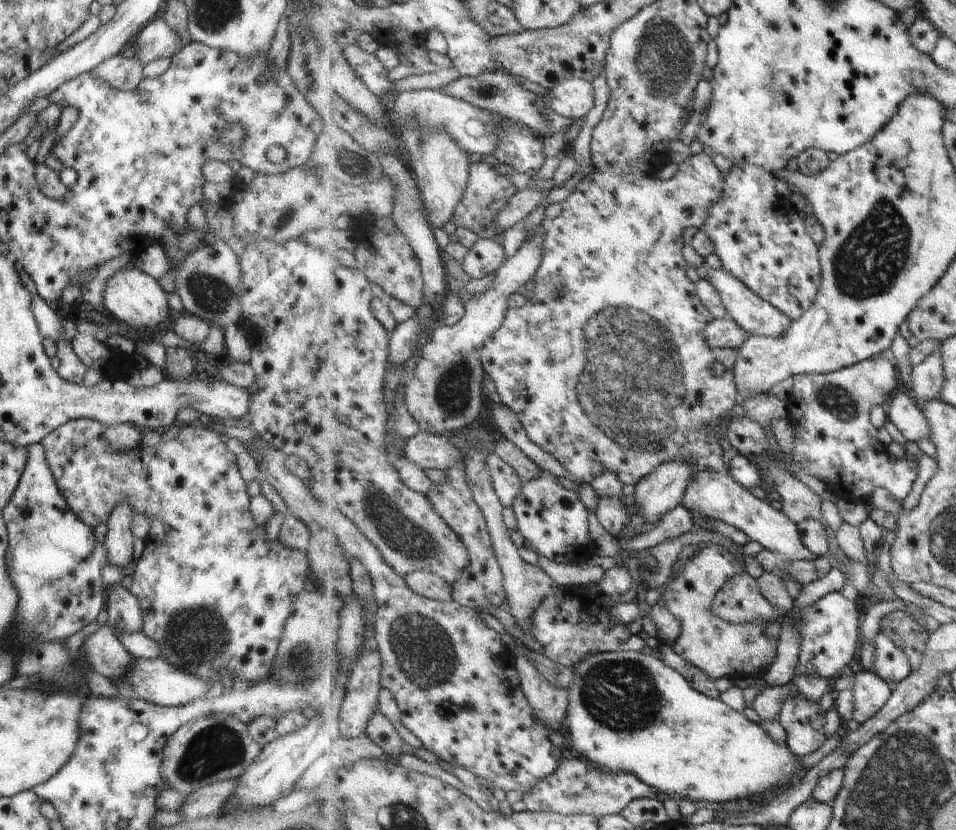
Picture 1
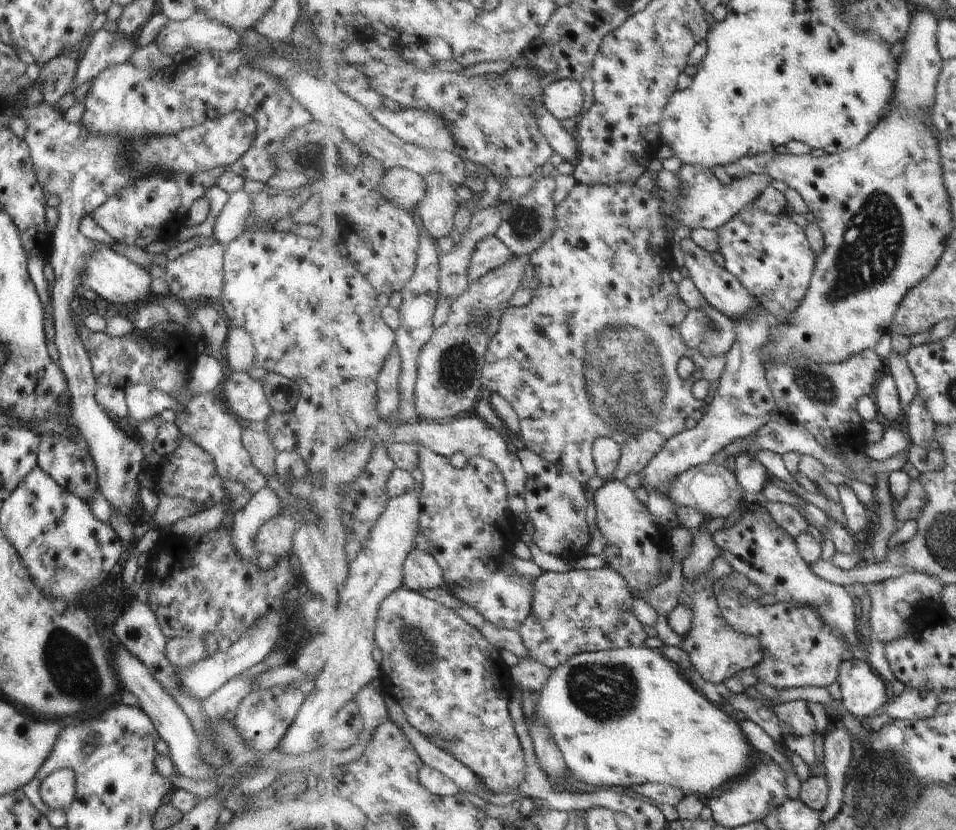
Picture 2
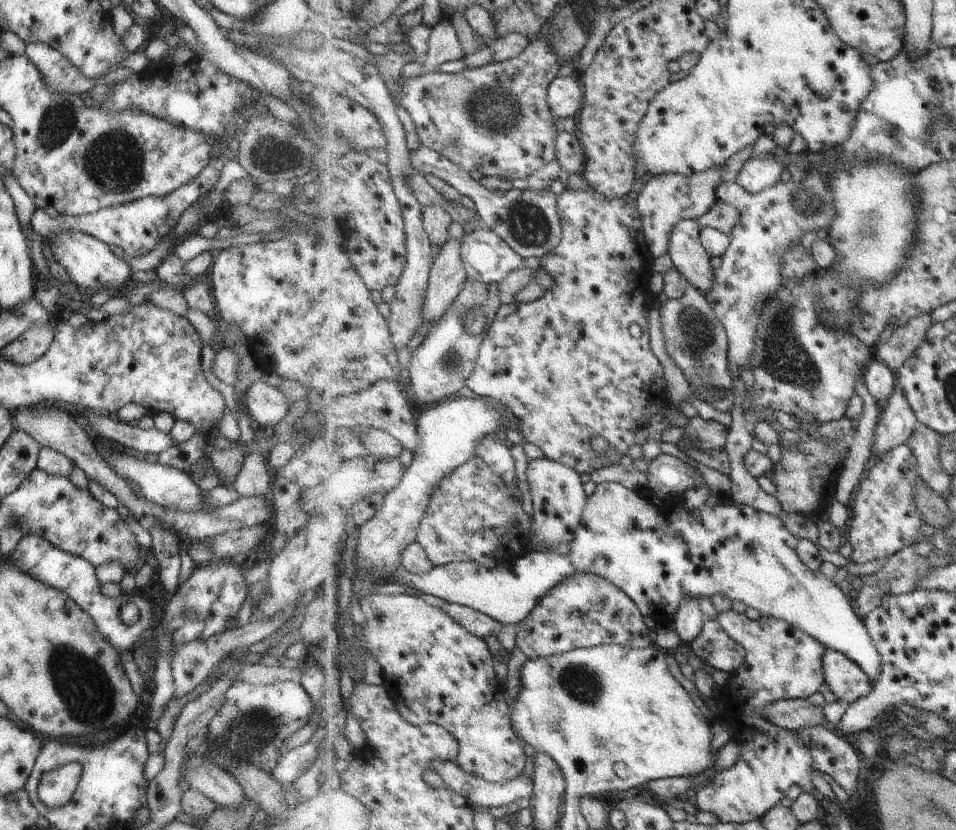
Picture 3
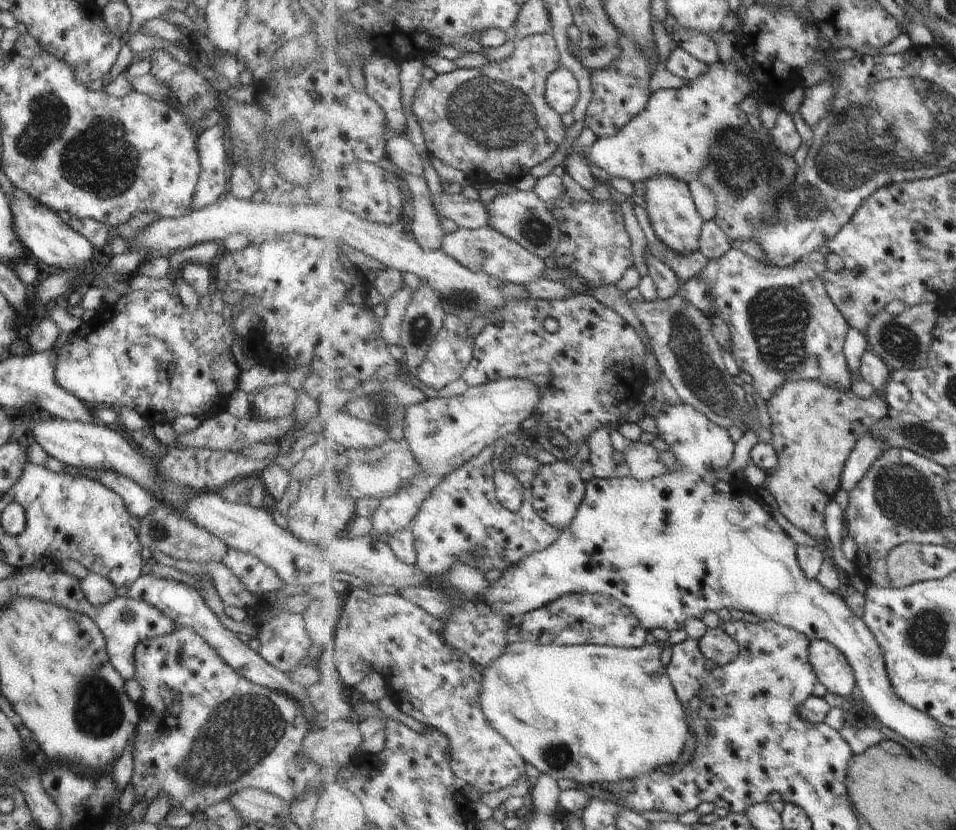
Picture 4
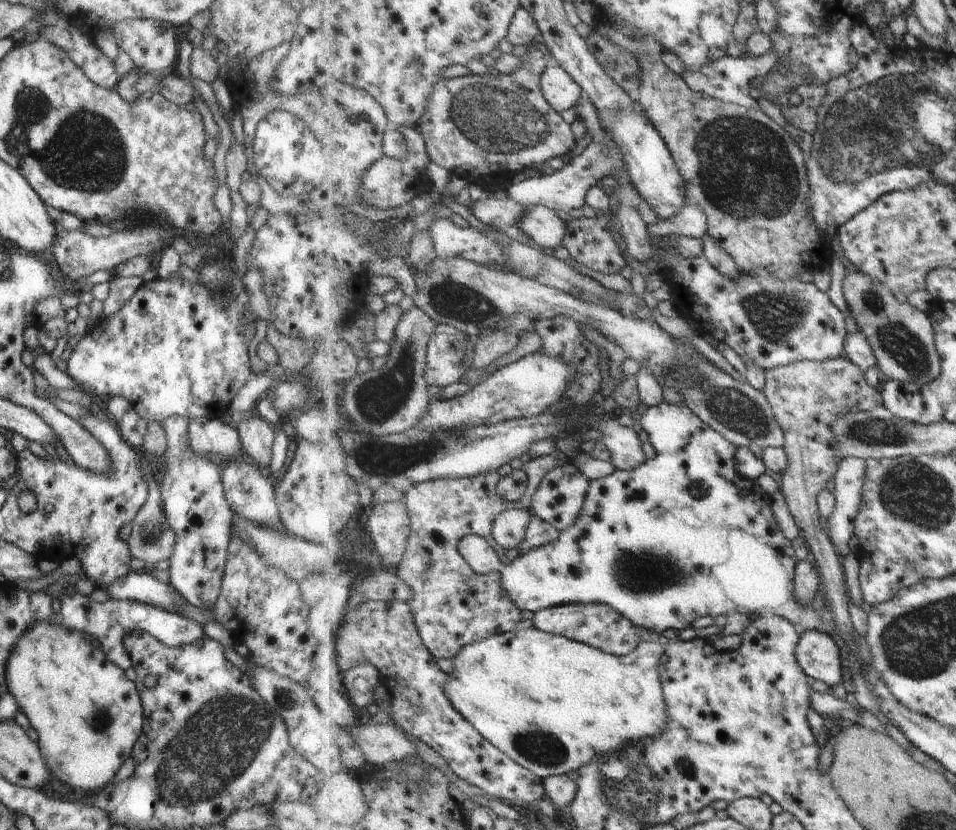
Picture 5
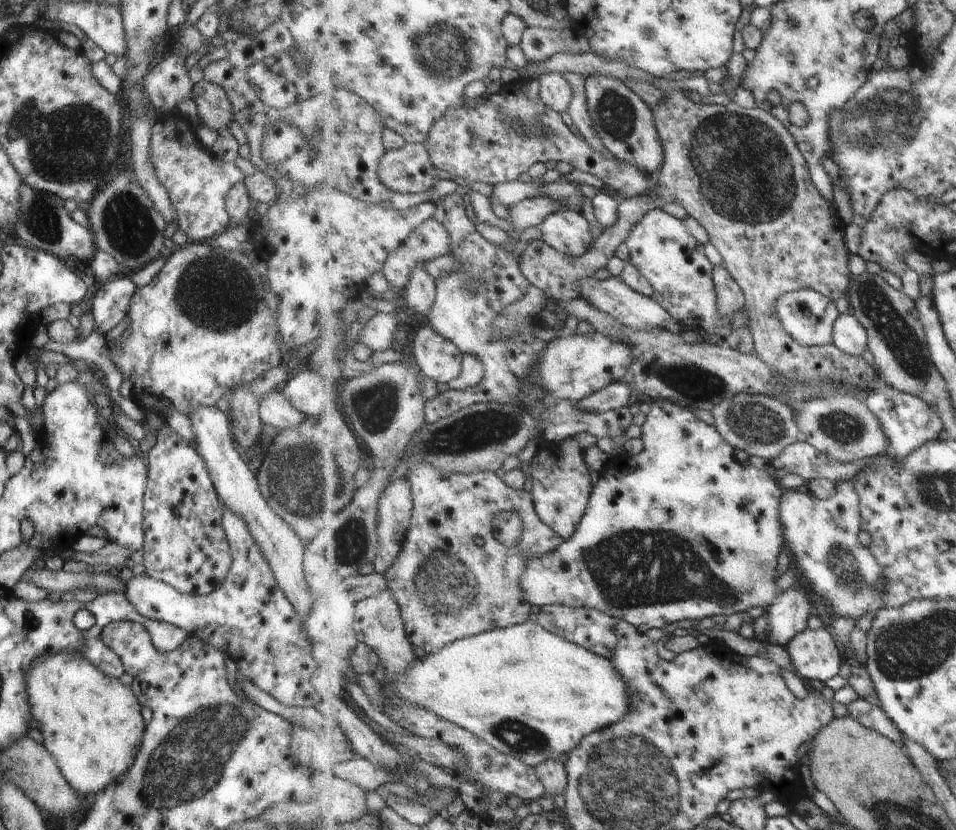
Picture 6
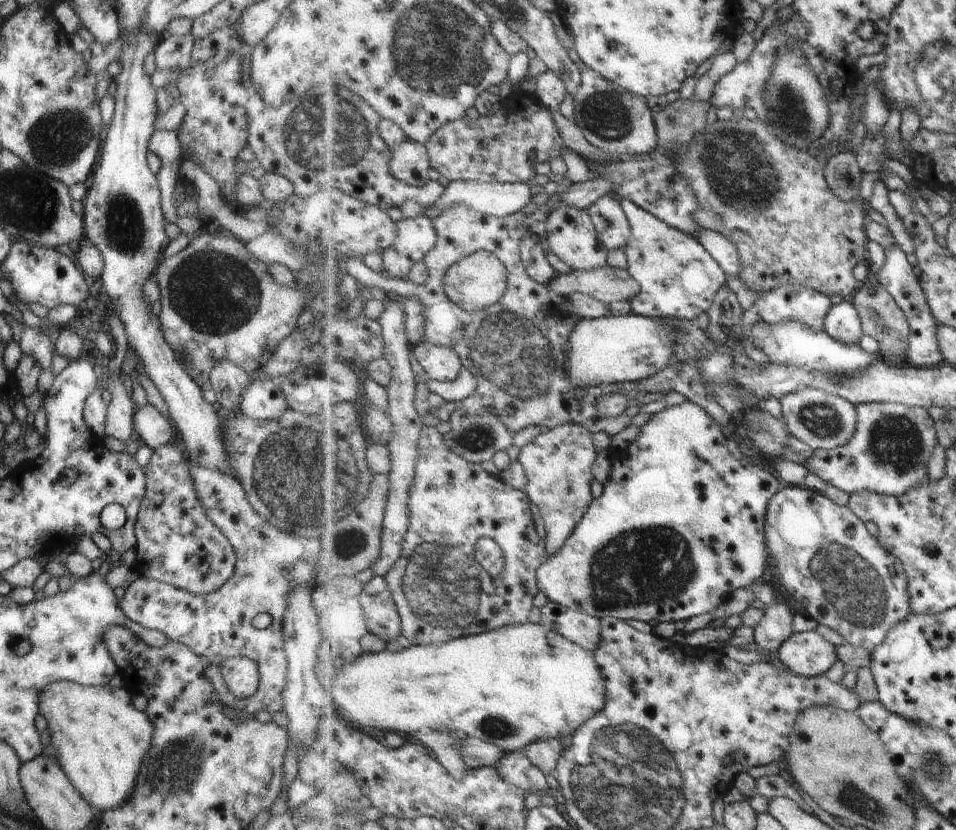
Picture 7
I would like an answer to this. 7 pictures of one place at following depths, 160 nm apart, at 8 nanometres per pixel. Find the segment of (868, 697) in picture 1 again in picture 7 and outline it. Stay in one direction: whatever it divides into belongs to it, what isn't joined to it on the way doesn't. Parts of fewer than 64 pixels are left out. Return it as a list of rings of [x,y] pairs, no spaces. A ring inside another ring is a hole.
[[[815,631],[793,634],[778,653],[783,666],[806,678],[823,675],[839,662],[835,646]]]

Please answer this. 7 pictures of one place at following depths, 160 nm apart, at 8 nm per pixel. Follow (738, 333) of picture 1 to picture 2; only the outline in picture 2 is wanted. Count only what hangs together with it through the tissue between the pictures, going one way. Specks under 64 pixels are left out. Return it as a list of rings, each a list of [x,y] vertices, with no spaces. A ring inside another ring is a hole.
[[[709,301],[700,309],[691,309],[680,331],[686,343],[705,357],[727,355],[736,341],[735,319],[717,310]]]

